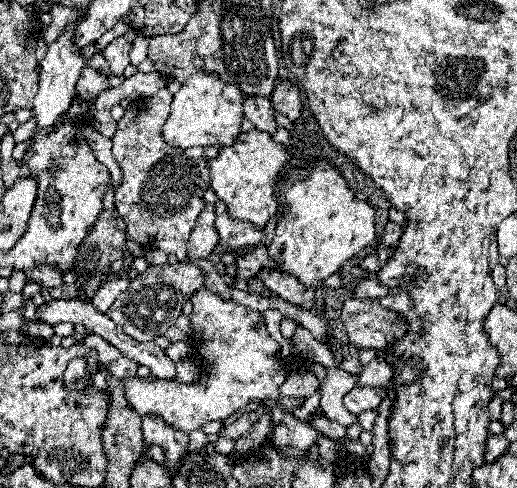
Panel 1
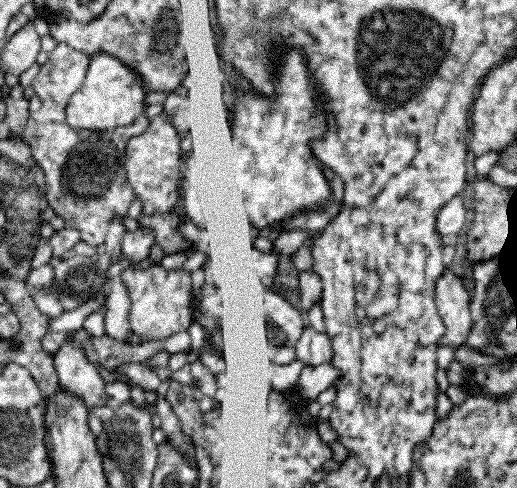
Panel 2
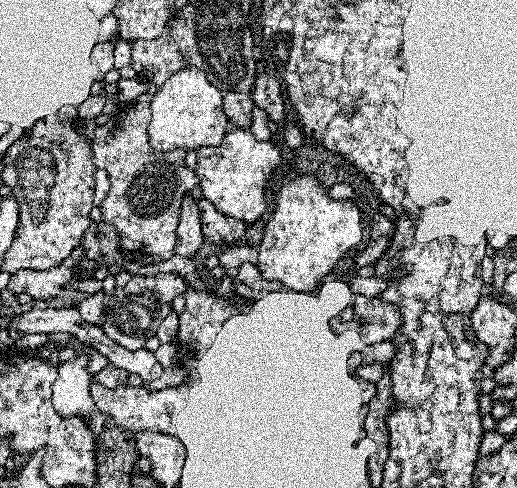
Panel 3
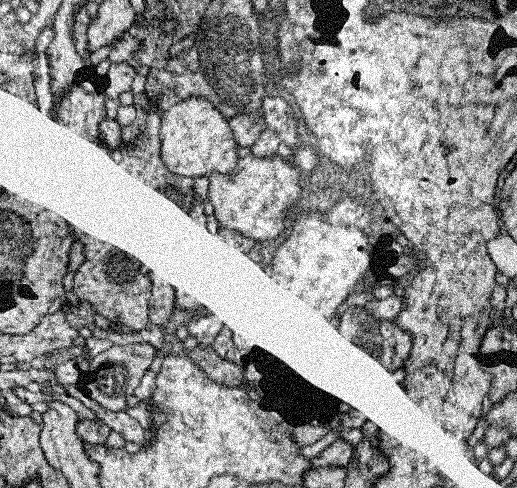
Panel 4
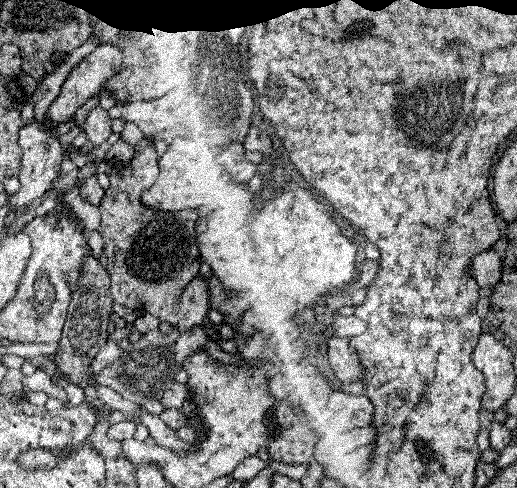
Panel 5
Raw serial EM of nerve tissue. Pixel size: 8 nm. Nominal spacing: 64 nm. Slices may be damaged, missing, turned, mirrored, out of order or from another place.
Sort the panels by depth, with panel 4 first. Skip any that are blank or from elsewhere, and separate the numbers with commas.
4, 3, 1, 5, 2

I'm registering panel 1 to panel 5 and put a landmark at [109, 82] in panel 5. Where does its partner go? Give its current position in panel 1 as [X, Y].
[125, 17]

